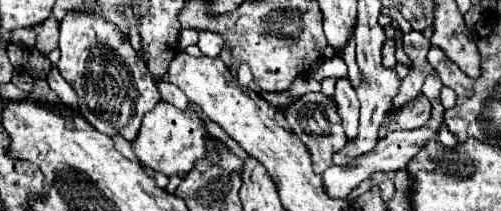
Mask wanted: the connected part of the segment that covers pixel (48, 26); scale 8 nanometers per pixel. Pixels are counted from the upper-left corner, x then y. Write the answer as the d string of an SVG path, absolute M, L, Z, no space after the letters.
M54 17L44 21L44 25L40 25L40 29L32 29L32 31L38 33L38 43L36 43L38 51L50 53L52 49L58 47L58 23Z

